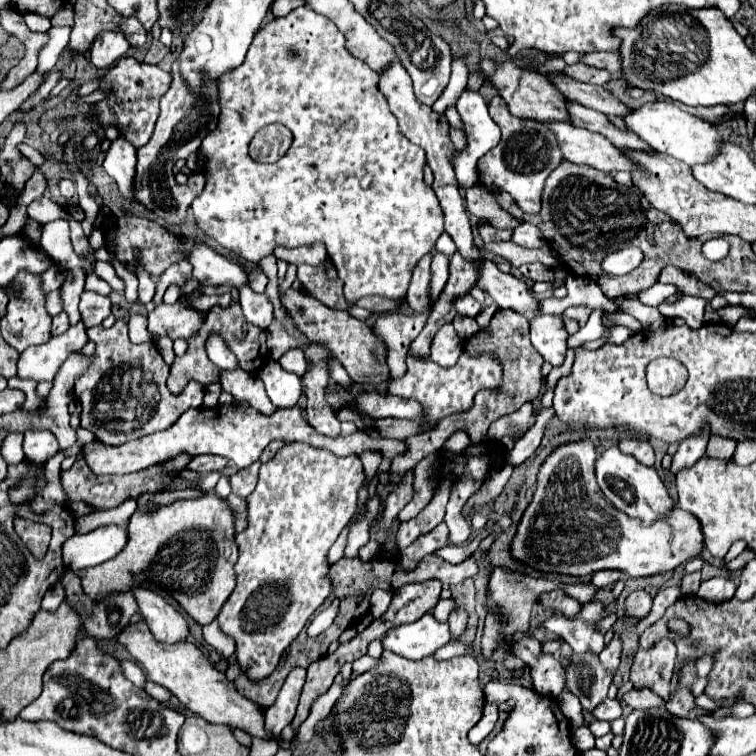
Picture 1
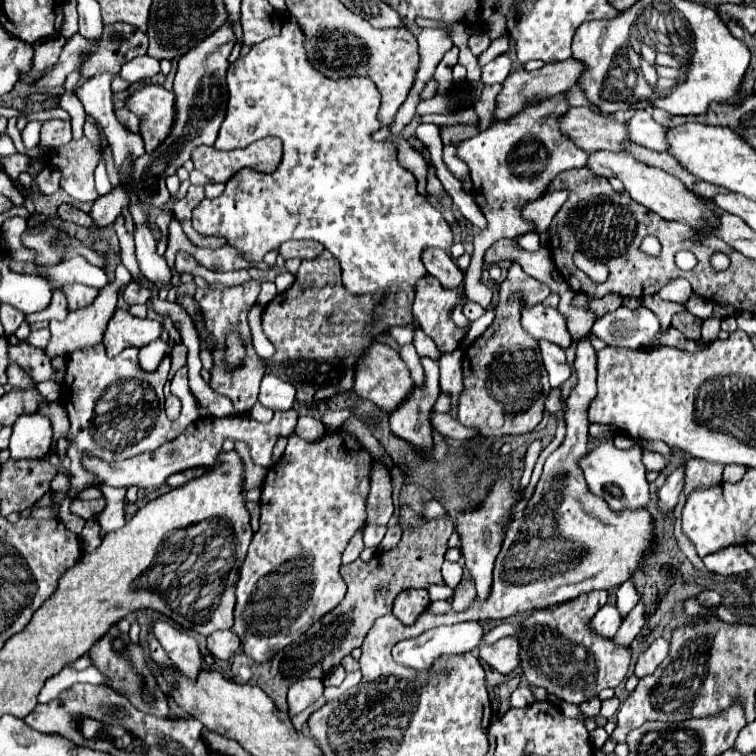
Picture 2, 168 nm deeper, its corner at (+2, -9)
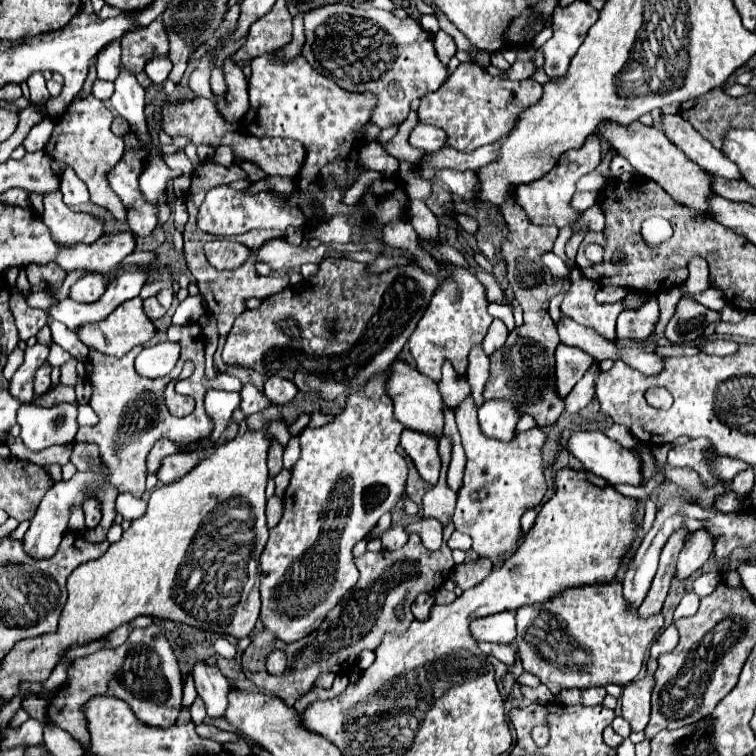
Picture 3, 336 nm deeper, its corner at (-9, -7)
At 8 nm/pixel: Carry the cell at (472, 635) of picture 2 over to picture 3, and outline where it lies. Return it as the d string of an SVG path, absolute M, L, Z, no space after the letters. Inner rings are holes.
M514 612L492 614L486 618L478 618L472 622L472 636L478 642L498 642L512 644L516 638L516 620Z

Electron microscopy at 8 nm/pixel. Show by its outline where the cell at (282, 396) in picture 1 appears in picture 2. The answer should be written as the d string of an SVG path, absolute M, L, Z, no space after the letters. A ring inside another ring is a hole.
M265 374L261 380L261 390L259 390L259 402L265 408L271 410L289 410L293 408L295 402L295 390L293 384L283 382L281 378L273 374Z

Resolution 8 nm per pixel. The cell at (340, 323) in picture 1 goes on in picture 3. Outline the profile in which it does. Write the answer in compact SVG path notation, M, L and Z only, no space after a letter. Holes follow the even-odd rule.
M396 360L392 364L392 374L388 380L388 394L394 402L394 414L396 418L408 428L408 430L416 430L434 438L442 438L442 430L444 430L444 402L442 396L438 392L438 384L420 374L418 370L410 368L406 362Z

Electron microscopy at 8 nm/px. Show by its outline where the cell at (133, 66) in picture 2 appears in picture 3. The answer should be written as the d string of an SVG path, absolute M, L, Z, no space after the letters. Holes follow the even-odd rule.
M160 56L160 58L150 60L144 72L148 74L148 78L150 78L154 84L162 84L162 82L166 82L170 70L172 70L172 62L170 62L166 56Z

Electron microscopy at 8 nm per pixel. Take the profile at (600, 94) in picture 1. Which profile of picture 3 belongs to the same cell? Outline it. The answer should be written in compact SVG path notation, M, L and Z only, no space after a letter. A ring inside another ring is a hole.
M680 114L664 116L662 130L692 162L700 164L710 174L724 176L728 180L740 180L740 170L736 164L732 164L732 160L728 160L720 150L704 140Z

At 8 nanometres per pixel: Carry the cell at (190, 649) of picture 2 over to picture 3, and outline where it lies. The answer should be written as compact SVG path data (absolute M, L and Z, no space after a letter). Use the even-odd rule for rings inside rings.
M196 662L194 666L194 682L198 696L204 700L206 714L214 720L224 718L226 712L226 696L230 692L228 680L222 676L218 668L210 668L204 662Z

